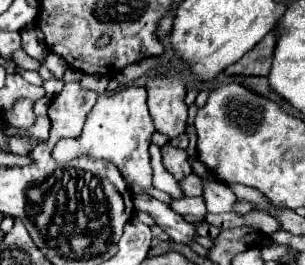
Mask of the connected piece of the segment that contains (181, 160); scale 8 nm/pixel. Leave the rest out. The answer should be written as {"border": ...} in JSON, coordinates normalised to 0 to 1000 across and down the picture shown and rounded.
{"border":[[[557,540],[531,547],[531,608],[538,608],[538,630],[590,683],[603,675],[616,653],[630,653],[630,630],[616,615],[616,577],[597,570],[597,562],[577,562],[564,555]]]}

